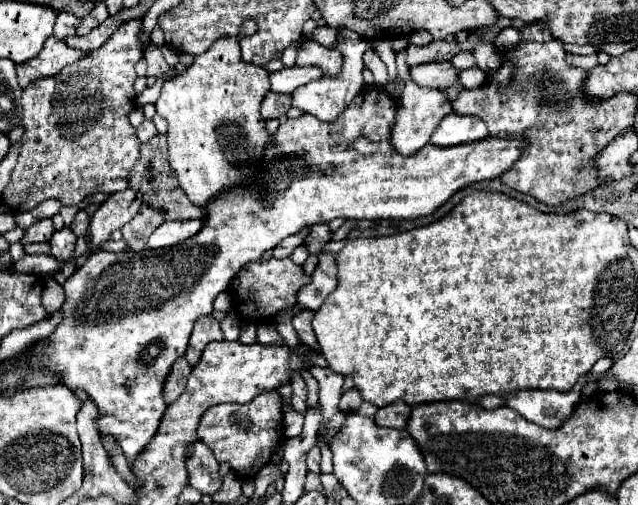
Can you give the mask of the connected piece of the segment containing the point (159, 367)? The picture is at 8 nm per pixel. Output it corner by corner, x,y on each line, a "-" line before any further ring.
367,87
367,89
361,89
353,97
351,105
347,109
343,109
343,115
339,115
331,123
319,121
317,117
311,117
307,113
303,113
297,119
287,119
285,123
279,125
279,129
273,135
273,143
265,149
261,171
255,177
251,177
251,179
247,179
247,181
243,181
243,183
239,183
239,185
235,185
231,189
225,189
221,195
215,195
211,203
207,203
207,207
205,207
207,209
207,223
201,229
201,233
197,233
195,237
191,237
191,239
187,239
187,241
183,241
179,245
165,247
165,249
155,249
155,251
151,251
151,249
143,249
143,251
127,249
127,251
121,251
121,253
107,253
107,251
93,253
83,263
83,267
79,271
75,271
65,281
65,285
63,285
65,287
65,303
61,307
63,309
63,321
59,323
59,327
55,329
55,333
51,337
37,343
35,355
31,359
31,367
61,373
63,381
65,381
65,385
69,389
83,389
99,407
99,431
113,435
119,441
119,445
121,445
121,449
125,453
125,459
129,463
135,463
137,457
143,453
143,449
155,437
159,421
161,421
161,417
165,413
167,405
165,405
161,393
163,393
163,381
165,381
173,361
185,353
187,341
189,341
189,335
191,335
191,329
193,329
195,321
199,317
203,317
203,315
211,315
215,297
229,287
229,281
239,273
239,269
243,269
243,265
259,259
263,251
273,249
275,245
281,243
281,239
285,239
285,237
289,237
293,233
299,233
299,229
311,227
315,223
329,223
335,217
343,217
343,219
415,219
415,217
429,215
437,207
441,207
455,191
459,191
459,189
463,189
463,187
467,187
471,183
477,183
477,181
489,181
489,179
499,177
501,173
511,169
515,159
521,155
521,141
519,139
487,137
485,141
475,141
475,143
465,143
465,145
455,145
455,147
425,145
419,153
403,157
403,155
395,153
395,149
391,149
391,125
395,123
395,113
397,113
397,101
385,89

